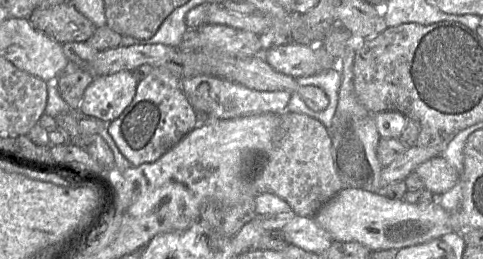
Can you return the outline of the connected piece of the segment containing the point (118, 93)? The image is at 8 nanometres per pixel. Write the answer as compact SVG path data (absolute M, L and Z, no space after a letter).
M131 71L96 76L86 88L78 111L83 117L109 123L130 105L138 82Z

